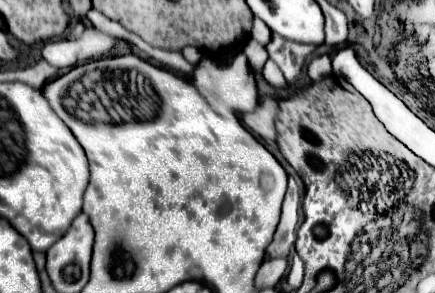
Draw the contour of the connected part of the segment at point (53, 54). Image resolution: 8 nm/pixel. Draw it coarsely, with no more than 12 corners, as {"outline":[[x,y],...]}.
{"outline":[[86,26],[78,40],[44,44],[42,56],[68,68],[108,54],[118,38]]}

